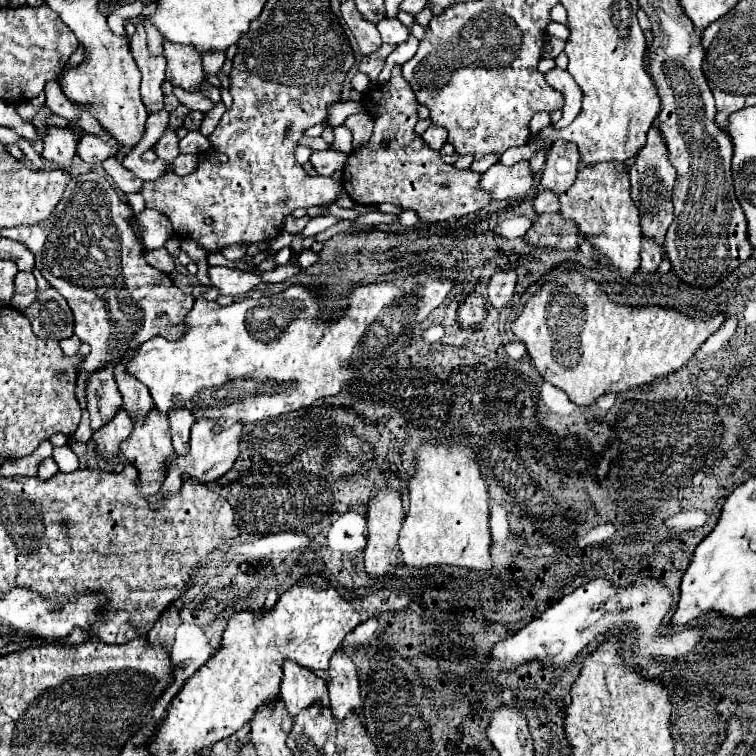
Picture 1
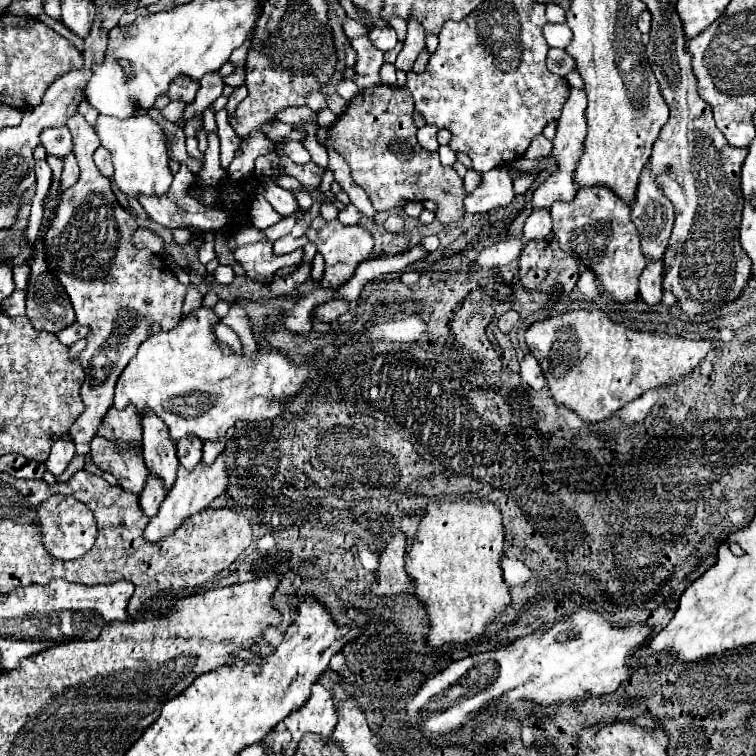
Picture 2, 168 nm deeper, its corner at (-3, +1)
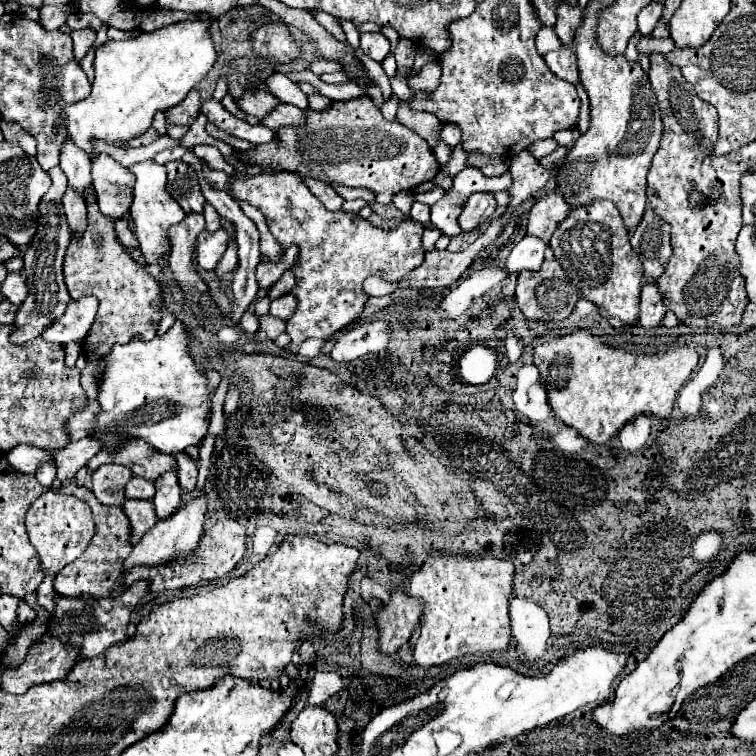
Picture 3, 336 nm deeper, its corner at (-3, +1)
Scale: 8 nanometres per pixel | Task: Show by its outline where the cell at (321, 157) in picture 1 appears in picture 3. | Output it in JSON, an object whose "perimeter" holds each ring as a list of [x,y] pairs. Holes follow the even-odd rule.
{"perimeter":[[[286,103],[276,107],[268,117],[262,119],[262,125],[270,127],[270,129],[304,127],[304,123],[306,123],[306,111],[302,111],[302,109],[294,107],[294,105],[286,105]]]}

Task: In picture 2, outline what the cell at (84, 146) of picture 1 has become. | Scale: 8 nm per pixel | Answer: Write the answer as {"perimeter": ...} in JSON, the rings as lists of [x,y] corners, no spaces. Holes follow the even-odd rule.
{"perimeter":[[[98,147],[94,151],[94,161],[96,161],[100,173],[110,179],[112,177],[112,155],[108,155],[108,151],[104,151],[104,147]]]}

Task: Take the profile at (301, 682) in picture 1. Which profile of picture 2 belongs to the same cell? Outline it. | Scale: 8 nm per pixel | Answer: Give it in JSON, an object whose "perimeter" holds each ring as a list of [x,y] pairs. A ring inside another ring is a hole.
{"perimeter":[[[316,683],[304,707],[300,707],[296,715],[284,719],[284,723],[292,733],[294,741],[302,741],[304,735],[316,733],[322,739],[322,743],[328,743],[338,723],[334,703],[332,703],[332,693]]]}

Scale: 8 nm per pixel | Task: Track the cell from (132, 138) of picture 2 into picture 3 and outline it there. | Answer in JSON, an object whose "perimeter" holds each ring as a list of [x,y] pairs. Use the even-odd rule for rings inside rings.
{"perimeter":[[[146,159],[140,163],[134,163],[128,167],[128,171],[136,177],[134,187],[132,187],[132,203],[130,203],[130,219],[132,219],[132,231],[140,243],[140,251],[146,257],[148,265],[156,265],[168,255],[170,251],[170,241],[166,235],[166,229],[180,219],[184,219],[184,211],[178,207],[178,203],[168,195],[168,173],[166,167],[156,163],[154,159]]]}

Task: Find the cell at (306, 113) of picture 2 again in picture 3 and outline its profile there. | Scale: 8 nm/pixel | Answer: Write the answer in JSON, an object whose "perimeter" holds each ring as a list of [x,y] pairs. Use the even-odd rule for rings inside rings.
{"perimeter":[[[244,91],[244,97],[238,101],[238,105],[240,105],[240,109],[244,111],[244,113],[248,113],[248,115],[256,115],[256,117],[264,117],[264,115],[268,115],[268,111],[272,111],[272,107],[278,107],[282,101],[280,99],[276,99],[276,97],[272,97],[270,93],[264,93],[264,91],[256,91],[256,93],[252,93],[252,91]]]}

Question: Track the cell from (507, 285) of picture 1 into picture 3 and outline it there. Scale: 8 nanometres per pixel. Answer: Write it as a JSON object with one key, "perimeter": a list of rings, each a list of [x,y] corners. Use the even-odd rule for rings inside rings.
{"perimeter":[[[508,333],[508,335],[506,335],[506,339],[504,339],[504,345],[506,345],[506,355],[508,355],[510,363],[518,361],[518,359],[520,359],[520,355],[522,355],[522,349],[524,349],[522,341],[520,341],[514,333]]]}

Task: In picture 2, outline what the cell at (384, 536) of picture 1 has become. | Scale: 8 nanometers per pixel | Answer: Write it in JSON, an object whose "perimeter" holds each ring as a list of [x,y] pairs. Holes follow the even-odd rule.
{"perimeter":[[[396,531],[380,555],[380,569],[376,581],[372,583],[372,595],[398,597],[414,593],[412,581],[408,579],[408,573],[404,569],[404,551],[406,537],[402,531]]]}

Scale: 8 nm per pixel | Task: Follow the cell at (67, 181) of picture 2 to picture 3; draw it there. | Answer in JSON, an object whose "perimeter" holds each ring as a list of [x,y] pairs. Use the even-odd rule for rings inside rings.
{"perimeter":[[[68,187],[62,197],[62,205],[72,231],[82,233],[86,229],[86,201],[74,187]]]}

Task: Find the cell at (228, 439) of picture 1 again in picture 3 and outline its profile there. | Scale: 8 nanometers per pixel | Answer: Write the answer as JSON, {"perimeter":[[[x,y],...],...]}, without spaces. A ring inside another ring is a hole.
{"perimeter":[[[206,491],[200,493],[200,497],[188,501],[188,503],[180,503],[180,507],[176,509],[176,515],[168,517],[168,519],[160,519],[146,535],[144,539],[140,539],[138,545],[134,545],[132,553],[128,555],[128,559],[124,561],[124,569],[134,567],[134,565],[158,565],[158,563],[166,563],[172,561],[176,555],[190,551],[192,547],[198,545],[200,537],[202,537],[202,529],[204,529],[204,517],[206,517]]]}

